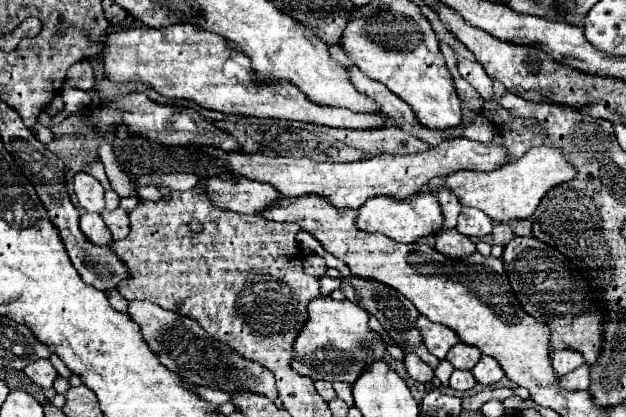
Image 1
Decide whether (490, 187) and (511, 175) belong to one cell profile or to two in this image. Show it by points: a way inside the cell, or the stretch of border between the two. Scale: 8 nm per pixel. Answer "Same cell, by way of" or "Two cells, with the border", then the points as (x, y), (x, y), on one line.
Same cell, by way of (499, 180)

